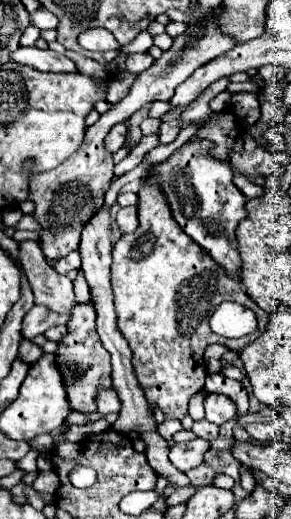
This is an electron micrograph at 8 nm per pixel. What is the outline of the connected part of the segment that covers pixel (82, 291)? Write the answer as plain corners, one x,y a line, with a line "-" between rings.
78,272
76,280
76,302
84,302
84,300
90,300
90,288
86,284
86,278
84,278
84,272

